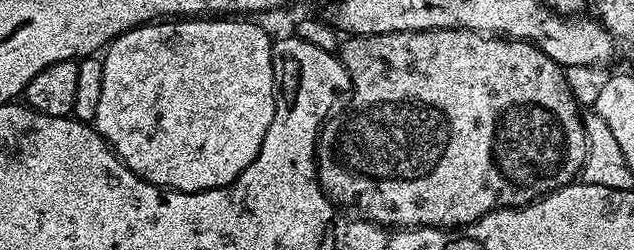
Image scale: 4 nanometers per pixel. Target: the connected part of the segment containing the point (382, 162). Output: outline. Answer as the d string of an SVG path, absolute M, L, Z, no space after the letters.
M425 30L425 31L424 31L424 32L392 32L392 33L391 33L391 34L360 34L360 35L357 35L357 36L350 36L350 37L347 37L347 38L346 38L346 39L345 39L345 41L343 41L343 42L346 42L346 43L344 43L344 44L343 44L343 46L342 46L342 50L341 50L341 49L340 49L340 57L341 57L341 59L342 59L342 67L343 67L343 68L345 68L345 69L346 69L346 71L347 71L347 72L348 72L348 76L349 76L349 77L350 77L350 85L351 85L351 87L352 87L352 89L351 89L351 90L350 90L350 91L349 91L349 94L348 94L348 99L349 99L349 98L350 98L350 107L348 107L348 108L347 108L347 110L346 110L346 111L344 111L344 112L343 112L343 114L338 114L338 113L335 113L335 114L334 114L334 115L333 115L333 116L331 116L331 117L329 117L329 118L327 118L327 119L326 119L326 121L325 121L325 122L323 122L323 123L322 123L322 131L320 131L320 133L318 133L318 147L317 147L317 148L315 148L315 150L314 150L314 160L315 160L315 162L317 162L317 163L318 163L318 182L319 182L319 183L320 183L320 185L321 185L321 186L322 186L322 190L323 190L323 192L324 192L324 193L326 193L326 194L327 194L327 196L328 196L328 197L329 197L329 198L330 198L330 201L331 201L331 202L333 202L333 203L335 203L335 204L337 204L337 205L338 205L338 206L339 206L339 207L342 207L342 208L350 208L350 207L346 207L346 206L355 206L355 208L356 208L356 209L358 209L358 210L355 210L355 211L357 211L357 213L358 213L358 214L359 214L359 215L361 215L361 217L363 217L363 218L365 218L365 219L366 219L366 221L368 221L368 222L377 222L377 223L378 223L378 225L379 225L379 226L388 226L388 227L391 227L391 228L409 228L409 227L412 227L412 226L441 226L441 227L443 227L443 228L461 228L461 227L464 227L464 226L466 226L466 225L468 225L468 224L469 224L469 223L470 223L470 222L475 222L475 221L476 221L476 220L480 220L480 219L481 219L481 218L482 218L482 217L484 217L484 216L485 216L485 215L486 215L486 214L487 214L487 213L488 213L488 212L492 212L492 211L493 211L493 210L509 210L509 209L511 209L511 208L513 208L513 207L516 207L516 206L524 206L524 205L527 205L527 204L529 204L529 203L532 203L532 202L537 202L537 201L538 201L538 199L539 199L539 198L543 198L543 196L545 196L545 195L546 195L546 194L550 194L550 193L551 193L551 192L553 192L553 190L559 190L559 189L560 189L560 188L564 188L564 187L565 187L565 186L568 186L568 185L570 185L570 183L571 183L571 182L573 182L573 181L575 181L575 179L577 179L577 178L578 178L578 177L579 177L579 175L581 175L581 172L582 172L582 165L583 165L583 164L585 164L585 158L586 158L586 146L587 146L587 142L586 142L586 132L585 132L585 124L584 124L584 122L583 122L583 115L584 115L584 114L583 114L583 111L582 111L582 110L580 110L580 111L578 111L578 102L577 102L577 100L576 100L576 99L574 99L574 94L573 94L573 92L572 92L572 91L570 91L570 86L569 86L569 84L568 84L568 83L566 83L566 78L565 78L565 76L564 76L564 75L562 75L562 74L565 74L565 73L564 73L564 70L563 70L563 67L561 67L561 66L559 66L559 65L558 65L558 63L557 63L557 62L553 62L553 60L552 60L552 59L551 59L551 58L549 58L549 57L548 57L548 55L547 55L547 54L545 54L545 52L544 52L544 51L542 51L542 50L541 50L541 48L539 48L539 46L534 46L534 45L533 45L533 44L532 44L532 43L531 43L531 42L519 42L519 41L517 41L517 40L515 40L515 39L513 39L513 38L503 38L503 37L501 37L501 36L487 36L487 35L484 35L484 34L478 34L478 33L477 33L477 31L475 31L475 30Z

